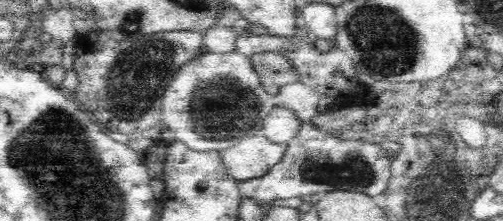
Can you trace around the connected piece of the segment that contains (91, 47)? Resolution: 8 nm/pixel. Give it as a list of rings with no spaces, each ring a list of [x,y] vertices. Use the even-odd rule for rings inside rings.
[[[92,28],[78,37],[74,69],[80,84],[69,96],[78,107],[94,114],[102,126],[126,134],[127,145],[136,153],[143,154],[160,142],[160,134],[166,128],[161,117],[166,85],[178,68],[205,51],[203,38],[204,34],[199,32],[182,30],[144,35],[132,42]]]

